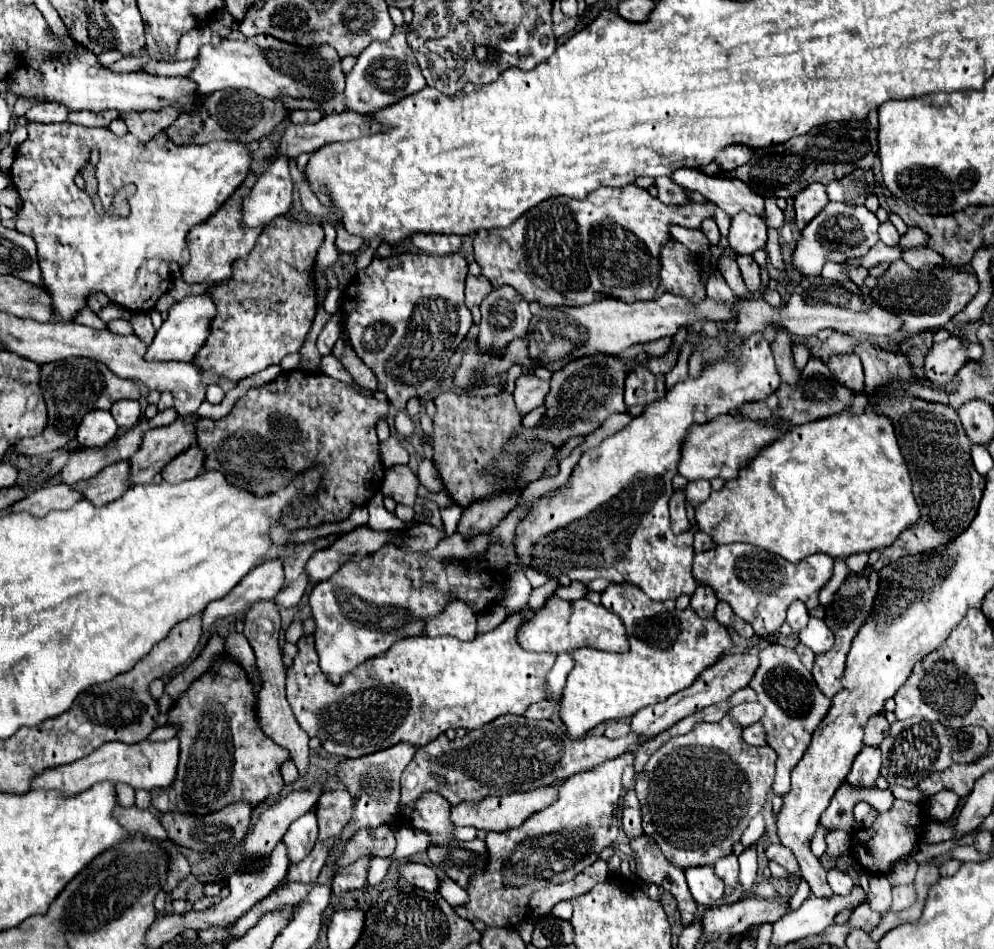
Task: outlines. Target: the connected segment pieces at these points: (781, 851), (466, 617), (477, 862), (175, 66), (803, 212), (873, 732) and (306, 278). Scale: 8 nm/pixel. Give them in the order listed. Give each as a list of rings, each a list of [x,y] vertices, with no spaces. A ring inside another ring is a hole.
[[[772,844],[772,846],[768,846],[766,856],[768,856],[768,860],[774,860],[774,862],[778,862],[782,868],[786,868],[792,876],[800,878],[800,872],[798,872],[800,868],[798,868],[798,862],[796,862],[792,850],[784,848],[782,844]]]
[[[452,602],[440,612],[440,616],[434,616],[428,620],[428,628],[424,628],[424,634],[428,636],[454,636],[458,640],[472,640],[476,636],[476,614],[472,608],[464,602]]]
[[[482,840],[456,842],[448,844],[448,848],[428,846],[428,858],[434,868],[442,870],[448,878],[452,878],[462,888],[468,886],[468,878],[486,868],[486,844]]]
[[[196,58],[182,60],[182,62],[148,62],[140,70],[148,74],[162,74],[162,76],[188,76],[188,72],[192,70],[192,64],[196,64]]]
[[[816,182],[810,184],[808,188],[800,190],[794,196],[794,208],[796,208],[796,226],[802,230],[818,212],[822,212],[828,204],[826,196],[826,186]]]
[[[876,714],[870,716],[868,724],[864,726],[864,744],[866,746],[880,746],[880,742],[888,736],[888,720],[884,718],[884,714]]]
[[[280,216],[272,224],[268,224],[268,228],[264,228],[248,258],[242,258],[234,264],[232,280],[208,288],[218,314],[210,322],[210,336],[206,344],[194,358],[194,364],[200,364],[200,368],[204,368],[204,374],[208,376],[204,380],[206,386],[208,382],[214,382],[218,378],[238,382],[272,364],[280,364],[286,354],[296,354],[302,348],[316,314],[316,282],[312,270],[322,242],[324,230],[318,224],[296,224],[286,216]]]

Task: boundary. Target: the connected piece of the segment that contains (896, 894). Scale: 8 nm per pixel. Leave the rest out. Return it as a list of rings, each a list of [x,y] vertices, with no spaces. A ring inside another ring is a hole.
[[[914,884],[894,886],[894,888],[892,888],[892,906],[890,906],[890,912],[900,912],[900,910],[908,908],[908,906],[914,904],[914,902],[916,902]]]

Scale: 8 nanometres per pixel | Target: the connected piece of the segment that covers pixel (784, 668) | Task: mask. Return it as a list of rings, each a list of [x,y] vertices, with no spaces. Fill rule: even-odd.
[[[770,644],[760,650],[758,654],[760,664],[750,680],[750,688],[756,690],[758,702],[764,706],[766,714],[762,718],[762,726],[766,728],[768,746],[772,746],[778,754],[776,760],[776,776],[774,776],[774,794],[784,796],[784,792],[790,790],[790,772],[800,762],[804,750],[810,744],[814,728],[822,722],[822,718],[828,714],[830,700],[820,692],[816,686],[810,670],[806,670],[796,656],[792,648]]]

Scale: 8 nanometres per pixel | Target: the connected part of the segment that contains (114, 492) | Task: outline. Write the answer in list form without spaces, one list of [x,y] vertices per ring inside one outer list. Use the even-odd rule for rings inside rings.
[[[116,462],[88,480],[80,480],[80,484],[74,484],[72,488],[80,488],[80,492],[84,492],[84,500],[94,506],[102,506],[120,498],[124,490],[128,490],[128,472],[128,462]]]

